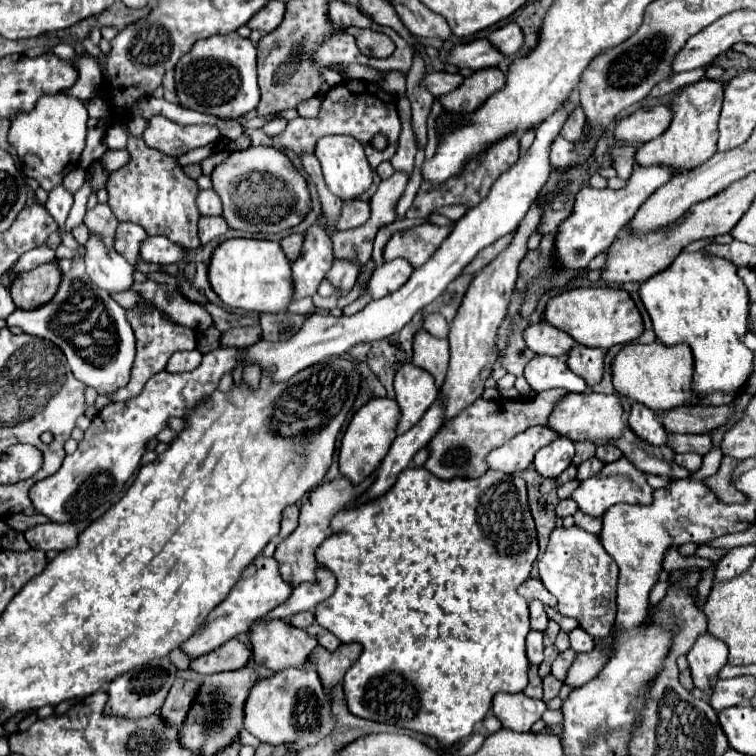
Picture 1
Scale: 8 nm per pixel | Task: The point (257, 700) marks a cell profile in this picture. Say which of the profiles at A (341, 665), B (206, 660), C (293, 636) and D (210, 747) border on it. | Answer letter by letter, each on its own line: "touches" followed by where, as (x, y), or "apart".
A: touches (319, 677)
B: apart
C: touches (292, 667)
D: touches (245, 701)

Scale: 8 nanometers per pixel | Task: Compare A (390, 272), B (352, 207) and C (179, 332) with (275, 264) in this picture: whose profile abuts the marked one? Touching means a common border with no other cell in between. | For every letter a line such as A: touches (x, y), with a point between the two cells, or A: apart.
A: apart
B: apart
C: apart

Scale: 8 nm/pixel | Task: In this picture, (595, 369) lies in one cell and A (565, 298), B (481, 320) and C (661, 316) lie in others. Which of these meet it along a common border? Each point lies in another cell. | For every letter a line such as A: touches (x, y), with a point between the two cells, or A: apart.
A: touches (591, 346)
B: apart
C: apart

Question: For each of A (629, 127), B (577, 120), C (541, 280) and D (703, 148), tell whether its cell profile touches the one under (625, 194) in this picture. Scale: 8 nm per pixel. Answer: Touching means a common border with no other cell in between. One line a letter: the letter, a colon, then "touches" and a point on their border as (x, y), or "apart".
A: apart
B: apart
C: touches (565, 269)
D: touches (663, 163)

